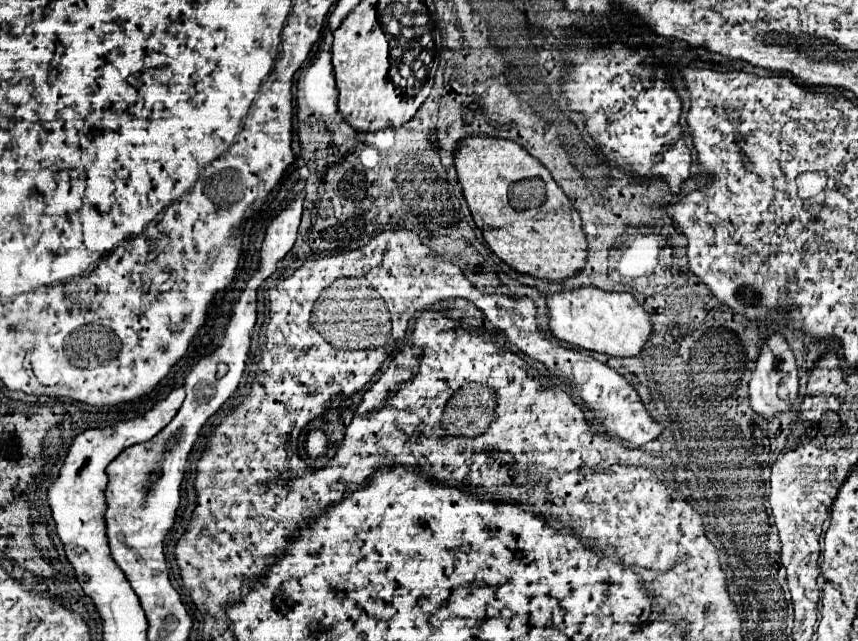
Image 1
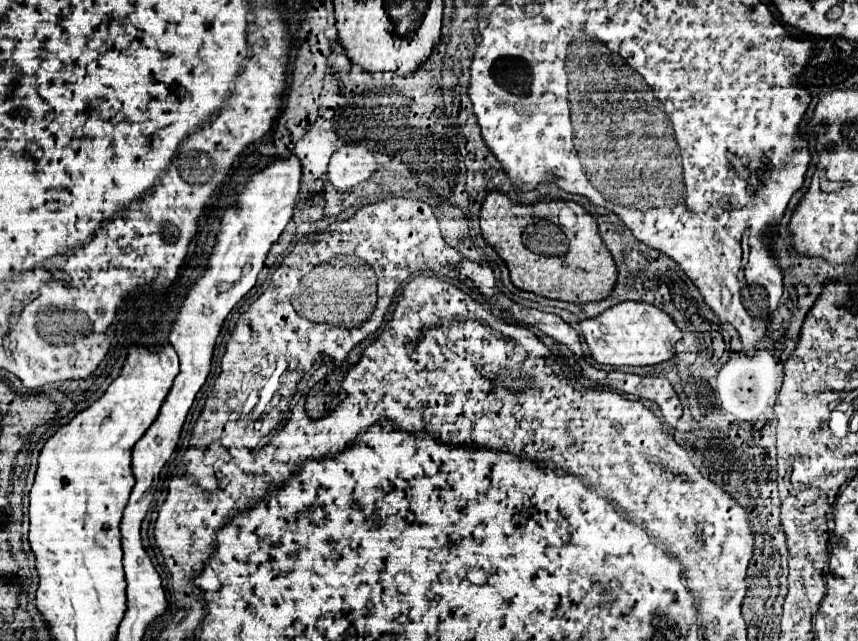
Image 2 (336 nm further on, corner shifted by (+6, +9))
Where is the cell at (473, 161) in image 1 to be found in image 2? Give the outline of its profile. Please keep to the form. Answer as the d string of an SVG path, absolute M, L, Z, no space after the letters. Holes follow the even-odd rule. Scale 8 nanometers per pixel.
M493 191L493 193L487 193L485 197L479 223L481 223L483 239L505 261L513 285L521 291L529 291L547 299L561 299L567 303L583 305L589 301L605 299L613 291L613 285L617 283L615 261L597 231L595 219L587 209L583 209L573 201L541 201L535 205L523 207L523 205L515 205L507 195ZM561 207L571 207L577 213L575 227L569 231L563 231L559 239L557 235L539 239L537 251L531 251L523 239L527 227L539 225L541 221L551 221L561 229L557 219Z

